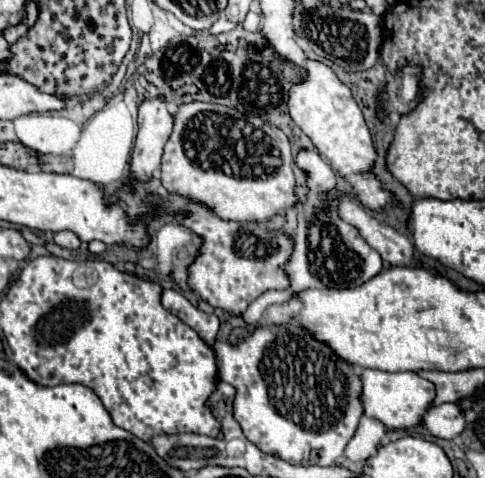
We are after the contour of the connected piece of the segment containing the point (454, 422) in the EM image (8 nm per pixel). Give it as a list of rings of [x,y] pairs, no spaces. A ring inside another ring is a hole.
[[[440,404],[426,410],[420,426],[424,426],[436,438],[452,440],[466,428],[466,416],[456,408],[456,404]]]

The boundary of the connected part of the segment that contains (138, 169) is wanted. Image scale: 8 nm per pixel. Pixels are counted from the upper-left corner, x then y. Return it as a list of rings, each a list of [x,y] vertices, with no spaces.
[[[162,96],[148,98],[140,104],[138,112],[138,138],[132,152],[132,176],[138,180],[152,178],[152,172],[160,166],[162,148],[172,134],[174,114],[168,110],[168,102]]]

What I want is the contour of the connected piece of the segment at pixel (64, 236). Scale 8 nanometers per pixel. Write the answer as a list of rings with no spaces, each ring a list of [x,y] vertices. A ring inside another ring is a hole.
[[[68,230],[56,232],[56,234],[54,234],[54,242],[56,242],[58,246],[62,246],[62,248],[68,248],[68,250],[78,250],[78,248],[80,248],[78,236],[76,236],[74,232],[68,232]]]

